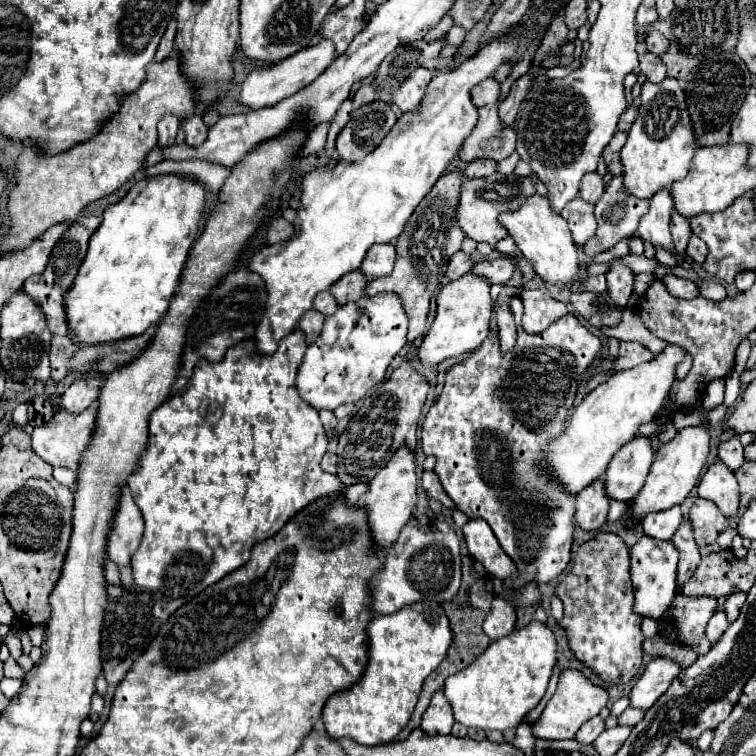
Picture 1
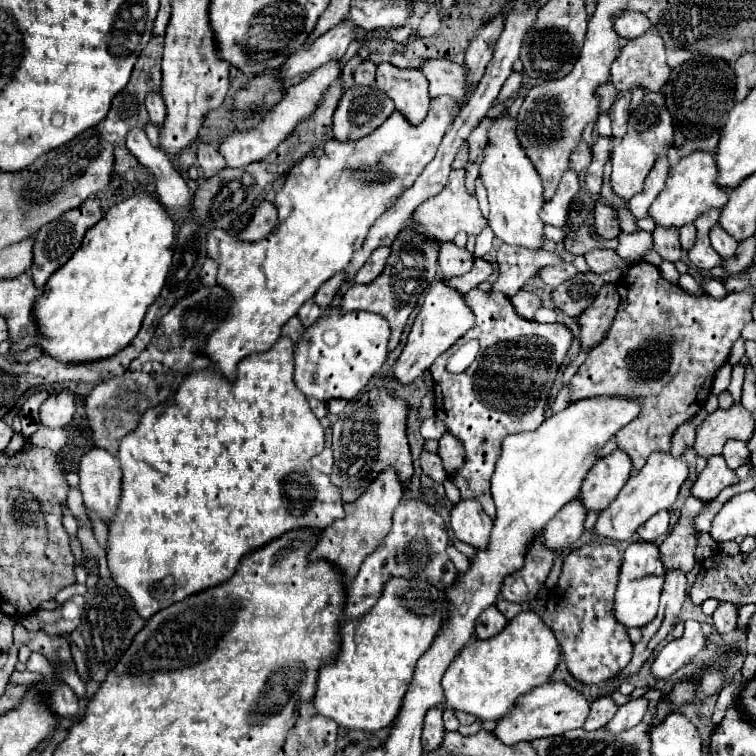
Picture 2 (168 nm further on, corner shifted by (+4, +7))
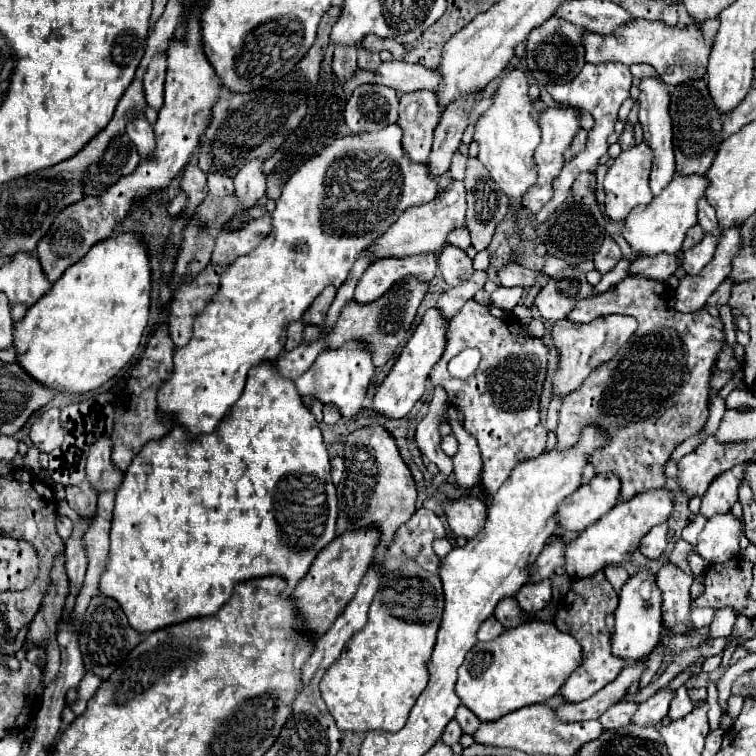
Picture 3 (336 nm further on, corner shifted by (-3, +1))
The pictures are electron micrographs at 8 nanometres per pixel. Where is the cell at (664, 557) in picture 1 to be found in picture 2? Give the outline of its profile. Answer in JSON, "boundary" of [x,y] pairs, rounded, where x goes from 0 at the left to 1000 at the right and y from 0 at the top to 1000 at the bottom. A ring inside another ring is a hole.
{"boundary":[[[835,717],[824,733],[819,775],[813,783],[813,817],[835,831],[835,828],[853,828],[869,812],[872,786],[880,767],[877,743],[872,743],[872,722],[866,717]]]}

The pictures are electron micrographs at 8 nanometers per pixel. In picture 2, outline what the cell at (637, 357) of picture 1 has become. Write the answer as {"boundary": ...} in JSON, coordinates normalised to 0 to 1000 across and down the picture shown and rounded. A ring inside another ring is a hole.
{"boundary":[[[858,347],[837,349],[835,357],[821,368],[819,381],[821,381],[819,389],[824,392],[824,399],[819,402],[811,426],[811,439],[803,442],[798,455],[782,463],[779,474],[769,481],[769,487],[758,497],[755,529],[761,532],[782,524],[832,524],[832,526],[856,524],[853,540],[848,540],[845,550],[813,577],[819,593],[835,603],[837,624],[845,624],[864,595],[885,598],[885,587],[893,566],[903,561],[909,553],[914,553],[917,548],[922,548],[927,534],[940,521],[946,492],[964,476],[970,452],[980,444],[980,437],[991,426],[996,426],[993,407],[999,402],[999,381],[991,378],[983,386],[967,386],[951,397],[935,389],[917,392],[901,384],[896,376],[882,373],[872,362],[869,352]],[[885,444],[890,444],[893,452],[885,452]]]}

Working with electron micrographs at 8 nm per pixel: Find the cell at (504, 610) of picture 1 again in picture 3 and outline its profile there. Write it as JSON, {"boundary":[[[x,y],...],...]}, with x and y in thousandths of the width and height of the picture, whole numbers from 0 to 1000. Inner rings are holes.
{"boundary":[[[648,815],[648,817],[643,817],[643,823],[638,823],[638,828],[632,833],[632,847],[638,847],[638,849],[651,847],[664,836],[667,836],[667,828],[653,815]]]}

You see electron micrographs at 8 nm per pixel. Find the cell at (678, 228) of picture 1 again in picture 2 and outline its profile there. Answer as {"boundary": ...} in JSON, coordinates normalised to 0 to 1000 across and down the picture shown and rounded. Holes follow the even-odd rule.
{"boundary":[[[866,302],[864,307],[866,331],[885,347],[896,347],[901,336],[898,323],[898,302]]]}

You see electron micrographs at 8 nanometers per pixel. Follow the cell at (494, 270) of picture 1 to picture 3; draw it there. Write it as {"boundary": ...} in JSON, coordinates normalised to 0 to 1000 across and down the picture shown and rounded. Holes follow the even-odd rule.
{"boundary":[[[632,357],[627,360],[619,373],[614,373],[611,378],[603,378],[603,381],[593,381],[577,399],[577,407],[582,410],[585,421],[595,423],[601,421],[601,415],[606,415],[606,410],[640,378],[640,373],[646,370],[646,362]]]}

